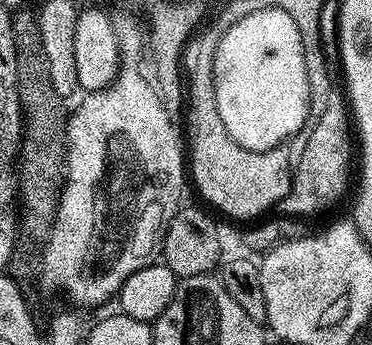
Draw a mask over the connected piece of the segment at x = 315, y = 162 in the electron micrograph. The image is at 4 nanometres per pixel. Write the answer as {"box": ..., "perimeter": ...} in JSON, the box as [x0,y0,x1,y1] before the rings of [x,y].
{"box":[277,93,352,215],"perimeter":[[[332,93],[328,97],[324,113],[320,113],[320,117],[313,120],[309,131],[310,136],[307,137],[298,159],[296,155],[288,193],[277,205],[277,210],[284,215],[318,215],[321,211],[328,210],[345,193],[346,186],[348,191],[352,183],[352,119],[341,94]]]}

